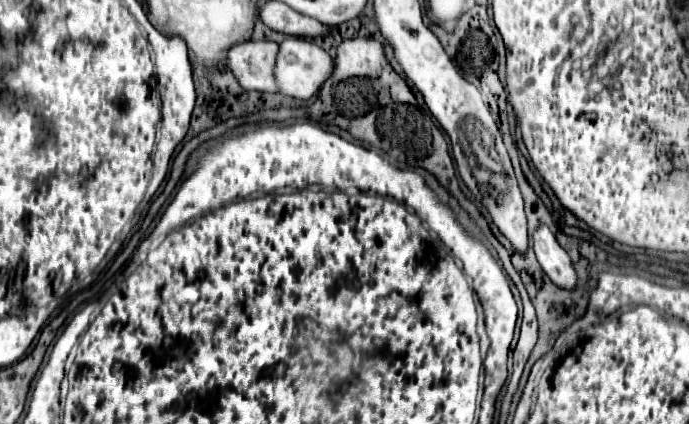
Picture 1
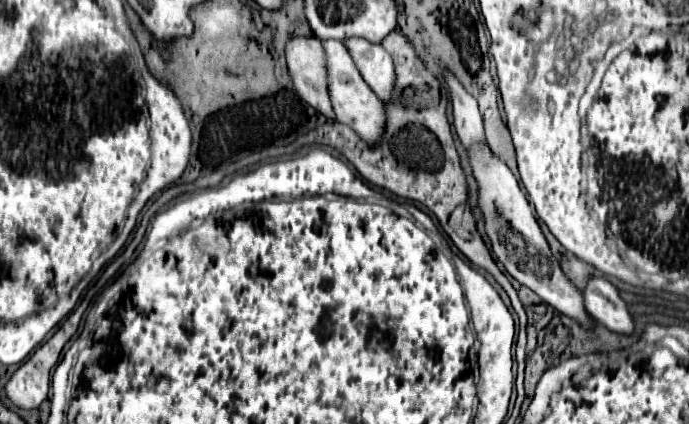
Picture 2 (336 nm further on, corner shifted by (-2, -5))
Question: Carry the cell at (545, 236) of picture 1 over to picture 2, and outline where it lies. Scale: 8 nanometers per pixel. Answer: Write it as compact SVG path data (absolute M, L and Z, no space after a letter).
M593 279L583 291L583 297L589 315L597 323L605 325L613 333L633 333L633 317L629 315L619 291L607 279Z

